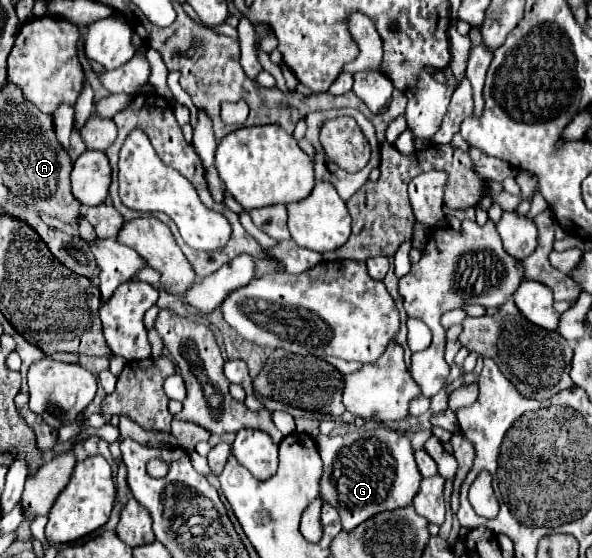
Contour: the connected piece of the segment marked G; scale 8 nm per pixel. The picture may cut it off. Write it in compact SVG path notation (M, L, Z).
M388 426L358 428L358 430L342 434L342 436L318 436L316 446L318 446L318 452L324 460L320 494L326 502L330 502L332 506L338 508L344 530L354 530L358 524L362 524L364 520L368 520L370 516L374 516L378 512L410 506L414 496L418 494L422 476L420 476L418 466L414 462L414 450L410 446L410 440L400 430L392 430Z

